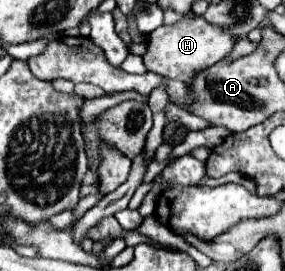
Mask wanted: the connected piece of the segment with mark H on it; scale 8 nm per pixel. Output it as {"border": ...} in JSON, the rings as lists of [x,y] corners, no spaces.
{"border":[[[196,17],[196,19],[180,21],[178,25],[172,25],[172,27],[162,25],[162,27],[154,29],[150,33],[148,49],[142,55],[142,59],[144,59],[144,65],[148,71],[164,75],[168,79],[178,79],[186,85],[192,85],[194,77],[202,69],[208,69],[210,65],[224,59],[232,51],[234,43],[236,43],[236,37],[232,33],[210,25],[202,17]]]}

